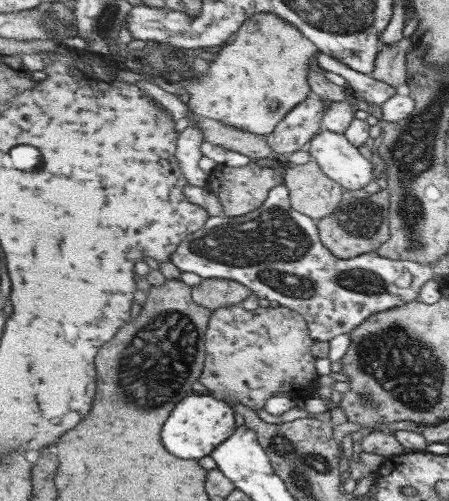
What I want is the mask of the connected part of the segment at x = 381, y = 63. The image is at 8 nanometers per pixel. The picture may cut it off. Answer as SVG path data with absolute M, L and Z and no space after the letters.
M412 36L387 46L383 45L376 60L376 68L371 75L395 88L399 87L399 84L407 83L407 55L414 46L415 41Z

